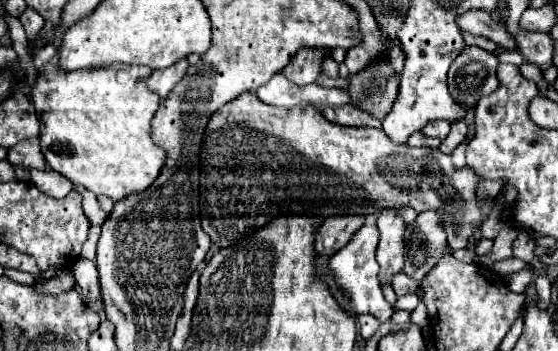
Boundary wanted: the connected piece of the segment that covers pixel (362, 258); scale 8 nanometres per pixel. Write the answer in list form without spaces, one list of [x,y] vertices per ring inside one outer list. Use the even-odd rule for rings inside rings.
[[[379,211],[367,217],[365,225],[351,237],[351,241],[339,253],[333,255],[329,267],[335,273],[337,285],[351,299],[351,307],[355,309],[355,313],[369,313],[375,319],[379,319],[381,323],[385,323],[385,321],[391,319],[393,307],[385,301],[385,297],[381,293],[381,287],[379,287],[379,279],[377,279],[377,273],[379,273],[379,265],[375,261],[375,249],[377,249],[377,243],[379,243],[377,217],[379,217]]]

